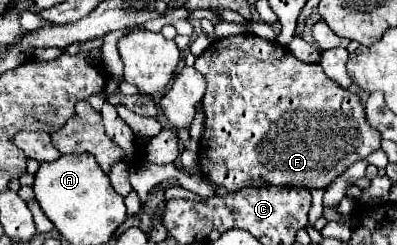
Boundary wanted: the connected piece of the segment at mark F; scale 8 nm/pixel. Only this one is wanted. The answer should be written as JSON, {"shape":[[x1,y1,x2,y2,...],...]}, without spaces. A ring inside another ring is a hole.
{"shape":[[255,34,215,40,197,58,195,70,207,80,203,98,205,132,199,142,199,164,203,176,217,184,217,194,235,192,241,186,263,186,265,182,327,188,353,162,367,158,381,146,381,136,369,126,359,96,327,78,321,64,305,64,277,42,263,40]]}

